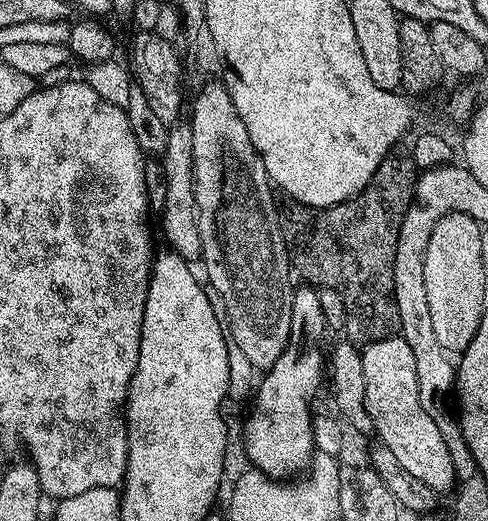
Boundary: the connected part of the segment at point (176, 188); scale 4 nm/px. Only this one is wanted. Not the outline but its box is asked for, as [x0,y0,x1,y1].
[160,118,201,262]

